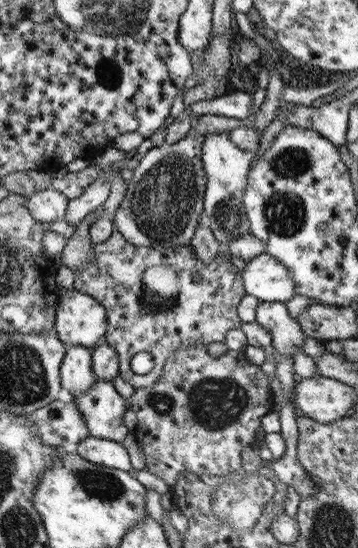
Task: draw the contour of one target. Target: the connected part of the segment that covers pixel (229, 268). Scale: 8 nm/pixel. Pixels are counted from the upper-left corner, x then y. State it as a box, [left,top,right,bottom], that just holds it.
[72,232,246,389]

